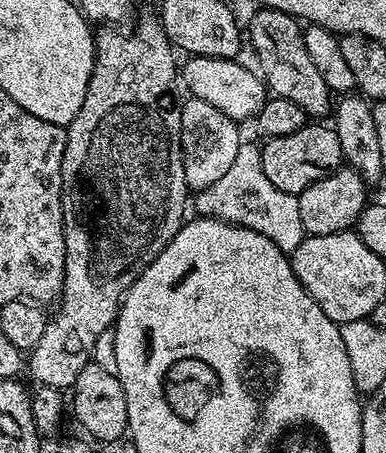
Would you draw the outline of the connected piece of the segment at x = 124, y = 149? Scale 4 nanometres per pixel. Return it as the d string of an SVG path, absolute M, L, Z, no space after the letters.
M146 17L131 33L121 33L118 27L102 27L97 30L94 39L94 70L88 79L88 91L84 95L84 103L80 111L76 111L76 119L65 126L66 146L64 147L64 159L62 160L62 230L64 231L64 283L62 295L57 302L58 310L46 322L44 336L40 343L29 350L28 373L35 377L38 385L51 385L53 389L69 390L84 371L86 365L91 364L94 348L102 336L111 332L112 326L118 320L118 312L126 299L127 291L132 283L146 268L172 243L172 239L183 232L182 220L186 217L186 205L188 209L188 190L184 179L184 159L182 158L182 124L180 123L180 100L174 94L174 84L180 81L180 61L177 61L176 50L171 45L168 35L162 30L161 20Z

